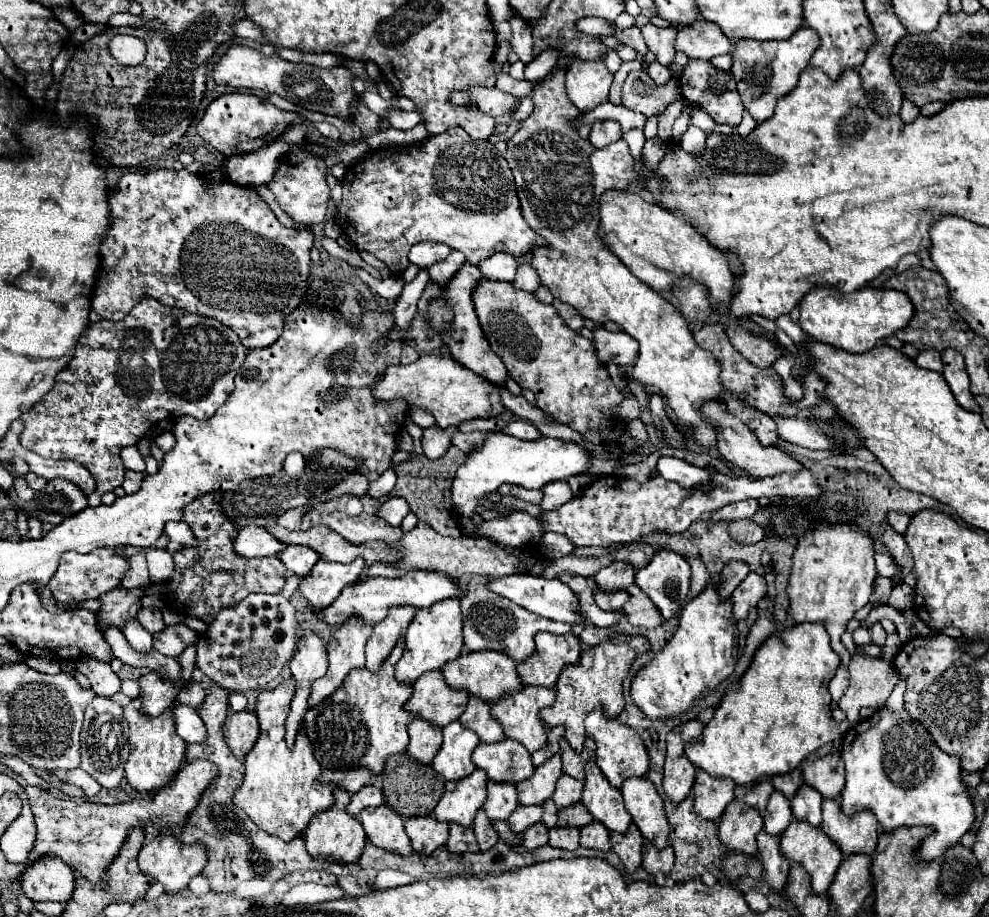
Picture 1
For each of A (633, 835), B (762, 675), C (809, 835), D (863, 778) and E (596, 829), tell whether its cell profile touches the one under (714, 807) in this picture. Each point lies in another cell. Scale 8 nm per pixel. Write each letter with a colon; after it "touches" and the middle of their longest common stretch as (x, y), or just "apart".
A: apart
B: touches (718, 776)
C: apart
D: apart
E: apart

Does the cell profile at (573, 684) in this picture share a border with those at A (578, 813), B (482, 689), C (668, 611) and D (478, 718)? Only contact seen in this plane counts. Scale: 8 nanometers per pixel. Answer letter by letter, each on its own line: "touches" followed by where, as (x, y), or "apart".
A: apart
B: apart
C: apart
D: apart

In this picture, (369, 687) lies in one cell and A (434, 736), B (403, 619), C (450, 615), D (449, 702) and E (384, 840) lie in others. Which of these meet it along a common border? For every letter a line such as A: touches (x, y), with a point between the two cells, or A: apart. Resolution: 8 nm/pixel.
A: touches (408, 732)
B: touches (385, 658)
C: touches (396, 663)
D: touches (407, 700)
E: apart

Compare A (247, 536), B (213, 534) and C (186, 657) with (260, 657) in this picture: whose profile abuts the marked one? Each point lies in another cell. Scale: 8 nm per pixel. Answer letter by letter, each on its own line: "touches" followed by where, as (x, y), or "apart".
A: apart
B: touches (241, 600)
C: touches (195, 654)

